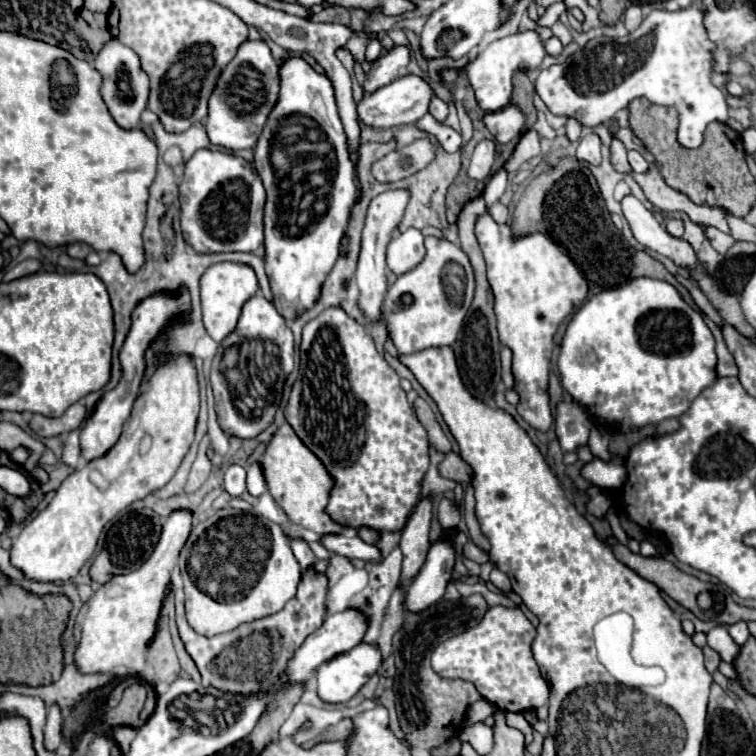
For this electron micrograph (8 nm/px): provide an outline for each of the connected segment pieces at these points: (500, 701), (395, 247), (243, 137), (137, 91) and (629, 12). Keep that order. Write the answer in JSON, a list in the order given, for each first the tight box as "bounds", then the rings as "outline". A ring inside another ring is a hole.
[{"bounds":[431,605,549,713],"outline":[[[495,605],[495,607],[489,607],[489,611],[485,611],[483,619],[475,627],[465,629],[461,635],[455,635],[455,637],[443,641],[433,651],[431,665],[433,665],[433,671],[441,677],[459,677],[459,679],[473,683],[477,687],[477,691],[481,693],[481,697],[487,699],[497,709],[513,711],[513,713],[539,709],[549,699],[549,685],[541,677],[539,667],[533,659],[533,653],[531,653],[533,639],[535,639],[535,627],[531,625],[531,621],[523,615],[523,611],[519,607],[509,609],[509,607]]]},{"bounds":[387,227,425,275],"outline":[[[409,227],[405,231],[393,233],[389,247],[387,247],[387,267],[395,275],[401,275],[401,273],[417,267],[417,263],[421,263],[423,255],[425,255],[423,235],[419,229]]]},{"bounds":[207,41,279,149],"outline":[[[245,41],[231,63],[223,69],[217,87],[209,99],[207,135],[213,145],[227,149],[253,149],[269,111],[279,95],[279,65],[265,41]]]},{"bounds":[95,39,149,129],"outline":[[[111,39],[99,51],[99,55],[95,59],[95,69],[103,77],[101,97],[103,97],[103,101],[107,105],[113,121],[121,129],[137,129],[139,127],[139,117],[141,117],[143,109],[147,107],[147,97],[149,97],[149,77],[141,69],[139,55],[131,47],[119,43],[117,39]]]},{"bounds":[624,4,643,33],"outline":[[[632,4],[630,5],[624,12],[624,24],[625,29],[629,31],[629,33],[633,33],[641,22],[643,21],[643,15],[640,4]]]}]

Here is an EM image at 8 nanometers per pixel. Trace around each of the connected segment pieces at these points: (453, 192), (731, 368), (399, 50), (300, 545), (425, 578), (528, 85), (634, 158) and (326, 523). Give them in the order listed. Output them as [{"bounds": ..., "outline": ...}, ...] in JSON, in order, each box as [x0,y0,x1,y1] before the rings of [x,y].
[{"bounds":[447,157,485,223],"outline":[[[463,157],[463,167],[447,191],[447,221],[449,223],[455,223],[463,205],[471,199],[481,197],[483,189],[485,189],[485,183],[473,181],[467,177],[467,163],[469,163],[469,159]]]},{"bounds":[703,315,739,377],"outline":[[[703,315],[703,317],[705,317],[707,325],[711,327],[711,331],[713,331],[715,339],[717,339],[717,373],[719,373],[719,377],[737,375],[737,373],[739,373],[739,369],[737,369],[737,365],[735,365],[735,359],[733,359],[733,355],[729,353],[729,349],[725,347],[723,337],[719,335],[719,331],[717,331],[715,323],[713,323],[713,321],[709,321],[709,319],[707,319],[707,315]]]},{"bounds":[363,47,409,93],"outline":[[[393,47],[385,57],[371,63],[371,69],[367,73],[367,79],[363,83],[365,93],[373,93],[385,85],[389,85],[393,79],[401,75],[401,71],[409,63],[409,49],[407,47]]]},{"bounds":[291,539,315,571],"outline":[[[291,539],[291,549],[293,549],[293,555],[297,557],[299,565],[301,565],[301,571],[307,571],[315,565],[315,555],[313,551],[309,549],[309,545],[305,541],[297,541],[297,539]]]},{"bounds":[403,537,455,613],"outline":[[[447,537],[445,541],[431,545],[427,561],[405,589],[405,599],[403,599],[405,609],[417,613],[437,603],[443,597],[445,587],[451,579],[453,565],[455,565],[453,537]]]},{"bounds":[513,71,535,129],"outline":[[[517,71],[513,75],[513,83],[515,83],[515,103],[523,109],[525,117],[527,117],[527,125],[529,129],[535,123],[535,107],[533,107],[533,83],[529,81],[529,77],[523,71]]]},{"bounds":[629,151,649,173],"outline":[[[629,151],[629,163],[631,163],[635,173],[647,173],[649,171],[649,163],[639,151]]]},{"bounds":[261,423,345,535],"outline":[[[285,423],[275,433],[275,437],[269,441],[261,463],[263,463],[263,473],[265,473],[265,481],[267,481],[271,497],[281,505],[285,515],[295,525],[301,525],[319,535],[331,535],[331,533],[345,531],[343,525],[335,523],[325,513],[325,507],[329,503],[329,487],[333,487],[333,477],[329,475],[329,471],[325,471],[325,465],[321,463],[321,459],[317,459],[309,451],[309,447],[301,443],[301,439],[297,439],[289,423]]]}]

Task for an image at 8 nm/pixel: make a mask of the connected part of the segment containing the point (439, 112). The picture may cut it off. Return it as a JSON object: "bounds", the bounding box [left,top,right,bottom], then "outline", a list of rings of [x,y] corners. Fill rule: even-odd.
{"bounds":[429,93,447,121],"outline":[[[433,93],[433,99],[431,99],[431,107],[429,107],[429,113],[437,119],[437,121],[445,121],[447,119],[447,103],[443,99],[439,99],[435,93]]]}

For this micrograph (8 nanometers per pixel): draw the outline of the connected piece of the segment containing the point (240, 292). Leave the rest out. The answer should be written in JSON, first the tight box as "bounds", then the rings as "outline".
{"bounds":[201,263,259,343],"outline":[[[215,263],[201,277],[201,305],[203,305],[203,325],[205,331],[219,343],[223,341],[241,315],[243,303],[259,291],[255,271],[249,265],[241,263]]]}

